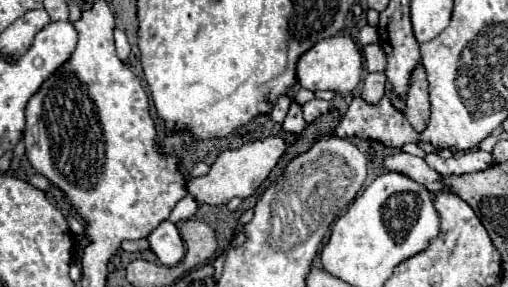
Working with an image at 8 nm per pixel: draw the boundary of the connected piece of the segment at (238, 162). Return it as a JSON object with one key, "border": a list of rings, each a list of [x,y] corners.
{"border":[[[268,137],[264,141],[252,141],[238,149],[224,151],[212,165],[210,173],[204,177],[198,177],[198,179],[188,179],[186,189],[198,203],[208,203],[208,205],[226,205],[234,197],[246,199],[270,175],[270,171],[276,167],[278,159],[282,157],[284,149],[286,149],[286,145],[280,137]]]}

